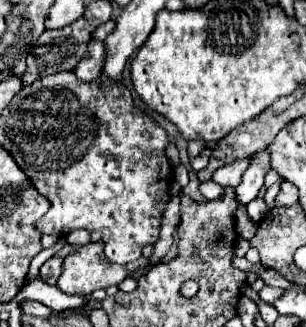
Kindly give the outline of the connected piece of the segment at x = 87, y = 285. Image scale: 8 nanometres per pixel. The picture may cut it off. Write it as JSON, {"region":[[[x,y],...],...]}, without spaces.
{"region":[[[90,242],[78,250],[74,250],[72,254],[68,254],[62,262],[62,274],[56,282],[56,286],[66,292],[66,294],[90,294],[98,288],[108,288],[108,286],[118,286],[132,270],[136,270],[138,266],[146,266],[148,264],[148,258],[152,254],[153,246],[146,245],[142,250],[142,256],[136,262],[132,262],[132,266],[120,266],[120,264],[112,264],[106,256],[104,256],[104,242]]]}

